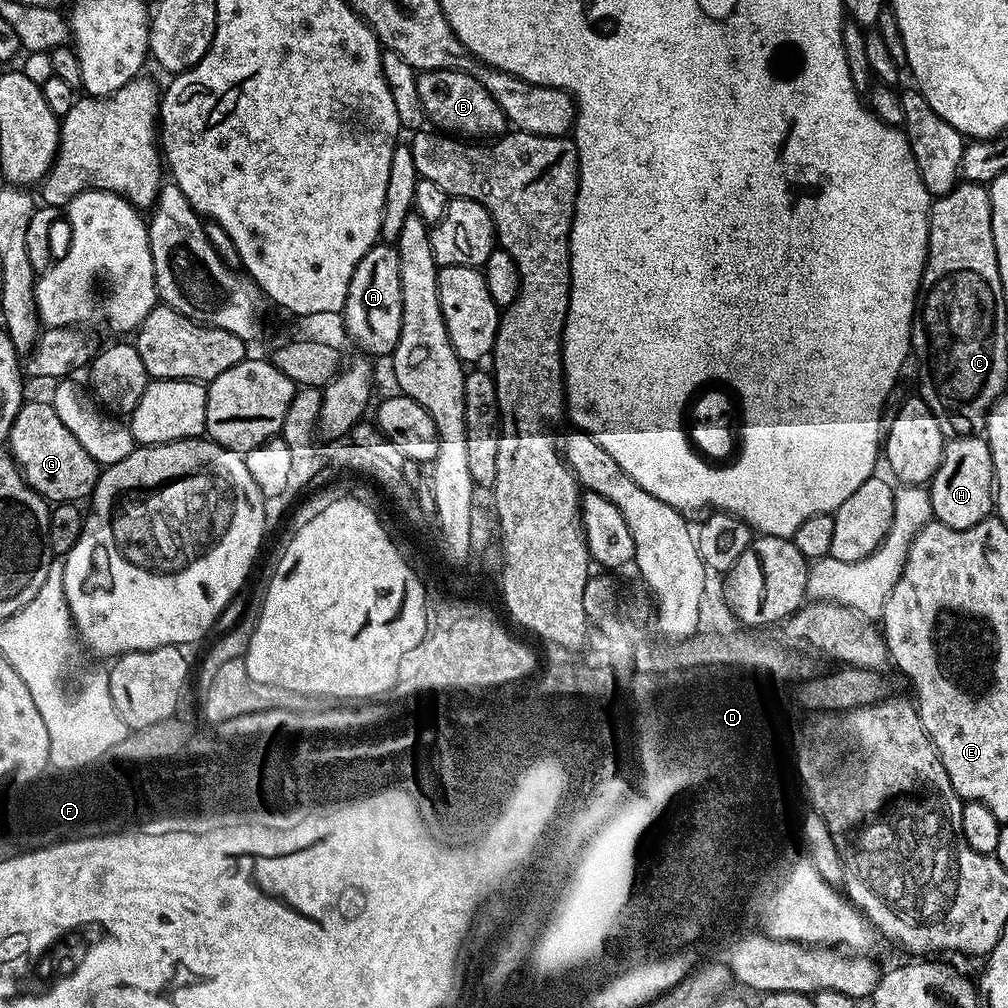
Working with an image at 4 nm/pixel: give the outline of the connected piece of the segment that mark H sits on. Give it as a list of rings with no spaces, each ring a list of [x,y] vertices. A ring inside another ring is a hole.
[[[960,434],[957,440],[949,439],[944,446],[942,462],[932,475],[932,515],[954,530],[966,530],[989,519],[994,512],[996,475],[987,439]]]

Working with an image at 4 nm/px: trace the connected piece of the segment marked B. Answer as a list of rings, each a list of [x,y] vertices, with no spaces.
[[[435,68],[429,72],[421,71],[416,81],[418,98],[422,98],[422,110],[429,125],[457,138],[495,138],[504,135],[506,121],[498,102],[490,98],[487,90],[469,72],[455,72],[452,68]]]

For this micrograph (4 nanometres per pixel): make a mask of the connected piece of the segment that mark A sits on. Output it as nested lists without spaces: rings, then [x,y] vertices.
[[[377,242],[358,262],[350,278],[348,297],[342,309],[344,328],[361,353],[369,357],[391,357],[402,330],[402,282],[398,270],[398,250],[391,243]]]

